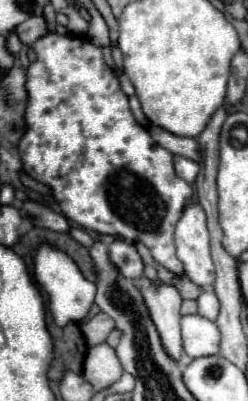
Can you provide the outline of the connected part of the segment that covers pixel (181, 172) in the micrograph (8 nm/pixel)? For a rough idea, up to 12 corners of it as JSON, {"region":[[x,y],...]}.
{"region":[[175,155],[175,173],[193,183],[199,173],[199,163]]}

